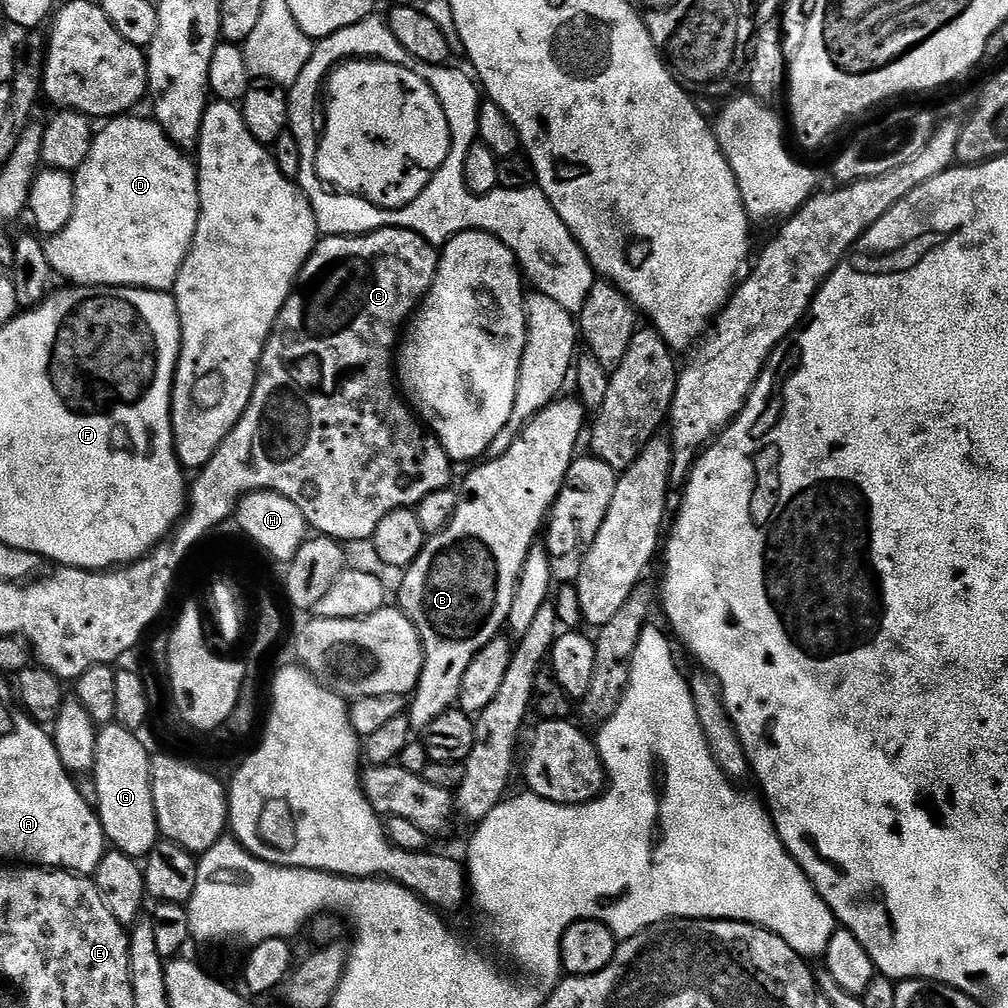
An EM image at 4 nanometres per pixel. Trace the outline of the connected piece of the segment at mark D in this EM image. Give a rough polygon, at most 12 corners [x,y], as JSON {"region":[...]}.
{"region":[[107,121],[44,248],[76,286],[175,289],[197,165]]}

